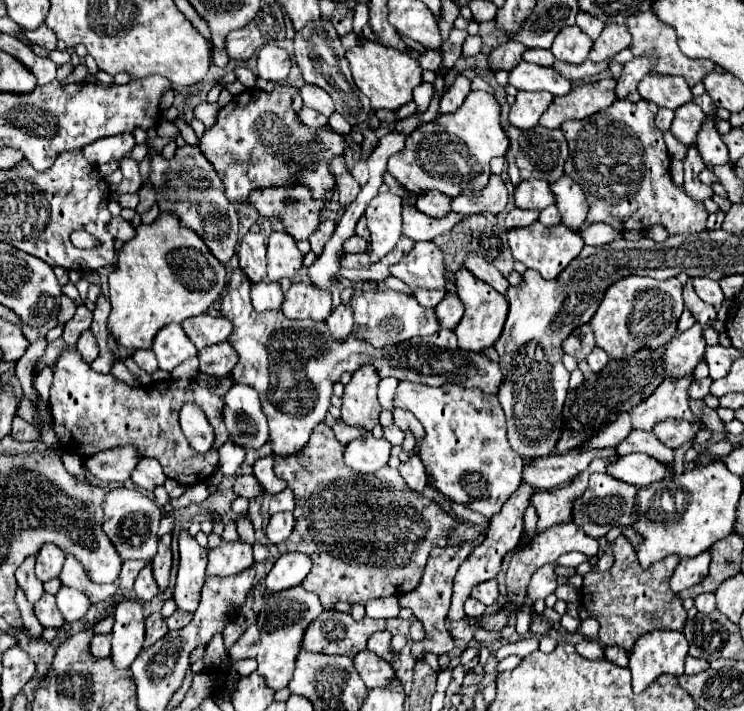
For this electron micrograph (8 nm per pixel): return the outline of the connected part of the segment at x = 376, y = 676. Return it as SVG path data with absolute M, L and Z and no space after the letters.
M362 650L354 656L354 668L368 688L384 686L384 682L388 682L388 678L394 674L392 666L370 650Z

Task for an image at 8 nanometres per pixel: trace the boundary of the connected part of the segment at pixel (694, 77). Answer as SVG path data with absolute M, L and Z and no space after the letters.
M652 10L648 12L640 12L640 14L634 14L632 18L628 18L626 22L628 26L628 32L632 34L632 44L630 44L630 50L636 58L642 58L642 56L652 56L656 60L654 68L652 68L652 74L660 74L660 76L682 76L688 86L694 86L698 82L702 82L702 78L710 72L716 70L716 64L712 62L700 62L700 60L690 60L686 58L678 44L676 44L676 32L670 30L670 26L664 26L654 14Z

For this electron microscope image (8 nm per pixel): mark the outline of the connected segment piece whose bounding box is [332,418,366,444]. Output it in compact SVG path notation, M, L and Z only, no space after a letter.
M338 418L338 420L334 422L332 430L334 430L336 438L338 438L340 442L344 442L344 444L348 444L348 442L352 442L352 440L356 440L356 438L360 438L360 436L366 434L366 430L364 430L362 426L350 426L350 424L346 424L342 418Z

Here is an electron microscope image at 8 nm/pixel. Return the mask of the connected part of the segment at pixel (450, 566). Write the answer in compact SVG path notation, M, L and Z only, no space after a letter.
M460 542L458 546L446 546L446 548L434 548L430 558L428 558L428 564L424 568L424 574L422 574L422 580L420 584L416 586L416 590L400 596L400 604L412 608L414 616L424 624L424 640L420 642L412 642L410 646L410 652L414 656L414 660L422 660L424 654L432 652L436 656L440 654L448 654L452 648L454 648L454 642L452 642L452 636L450 632L446 630L444 626L444 620L446 620L446 614L448 614L448 606L450 606L450 596L452 596L452 580L460 568L460 564L472 554L472 544L470 542Z

